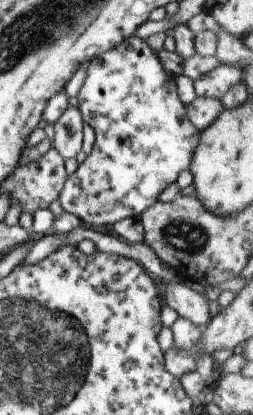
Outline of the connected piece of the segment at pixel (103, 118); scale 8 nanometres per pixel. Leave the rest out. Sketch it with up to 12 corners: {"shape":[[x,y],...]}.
{"shape":[[139,35],[88,62],[95,142],[59,197],[88,227],[139,217],[201,132]]}

